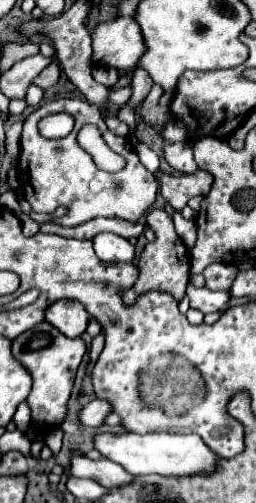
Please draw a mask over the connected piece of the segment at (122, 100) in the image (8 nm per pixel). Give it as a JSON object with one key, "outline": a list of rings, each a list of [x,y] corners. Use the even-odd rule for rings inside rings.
{"outline":[[[129,85],[129,87],[123,87],[123,89],[119,89],[119,91],[111,91],[111,93],[109,93],[109,101],[111,101],[111,103],[117,103],[119,107],[125,105],[129,99],[131,99],[131,85]]]}

